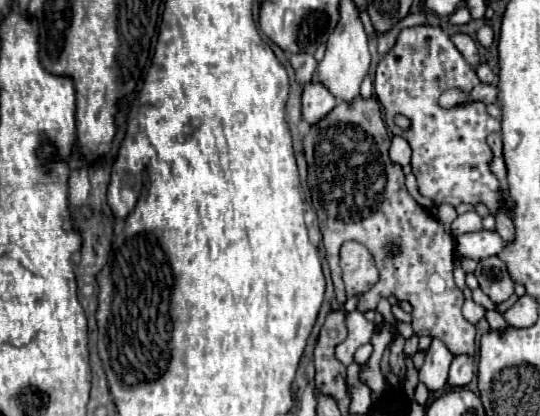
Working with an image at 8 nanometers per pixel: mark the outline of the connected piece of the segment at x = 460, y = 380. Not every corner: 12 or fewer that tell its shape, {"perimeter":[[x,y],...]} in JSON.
{"perimeter":[[469,355],[454,357],[449,385],[465,387],[475,374]]}

